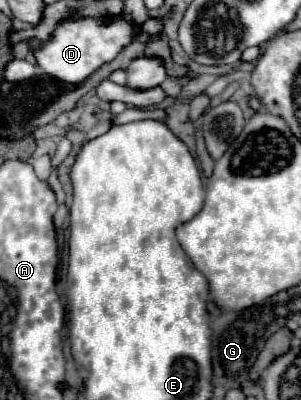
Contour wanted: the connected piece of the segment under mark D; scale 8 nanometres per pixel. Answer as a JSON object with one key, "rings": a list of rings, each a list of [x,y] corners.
{"rings":[[[66,16],[58,22],[56,30],[48,36],[48,40],[34,48],[34,58],[38,66],[48,74],[68,84],[80,84],[102,64],[114,60],[122,48],[126,48],[134,40],[134,26],[124,16],[114,16],[106,22],[94,18],[72,18]]]}

